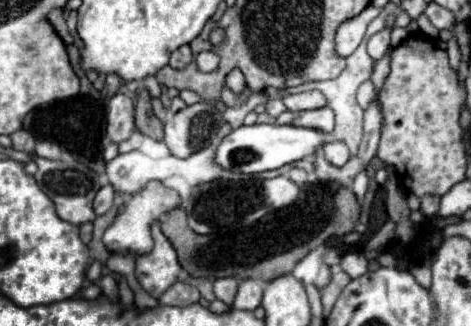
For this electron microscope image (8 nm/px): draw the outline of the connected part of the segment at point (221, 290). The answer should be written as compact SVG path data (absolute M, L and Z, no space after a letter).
M219 278L219 280L215 280L215 296L221 302L225 302L227 306L231 306L233 298L237 294L237 286L239 286L237 278Z

